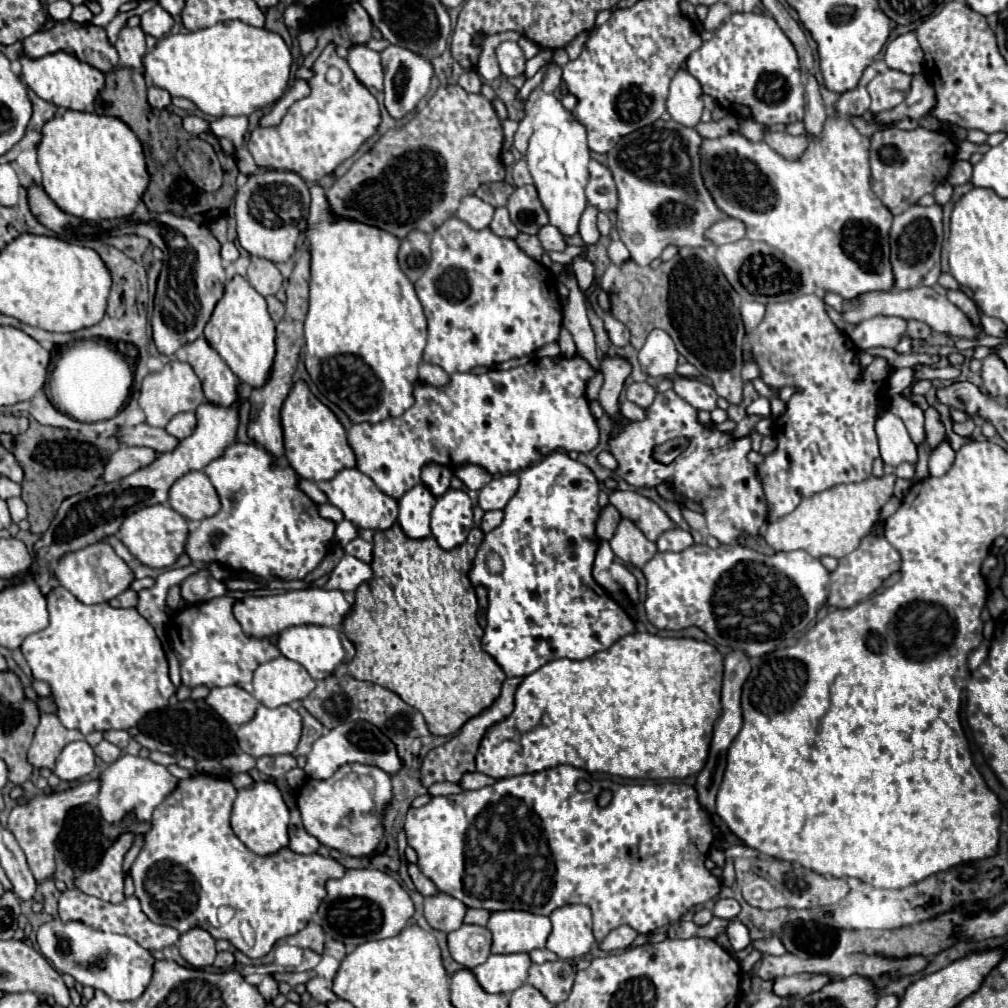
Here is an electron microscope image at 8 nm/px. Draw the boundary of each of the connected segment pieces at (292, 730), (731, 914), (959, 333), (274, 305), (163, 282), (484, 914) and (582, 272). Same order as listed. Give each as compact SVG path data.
M259 706L255 716L247 724L239 726L235 736L237 736L239 748L245 754L251 754L253 758L271 756L271 754L291 754L291 752L295 752L295 748L299 744L301 716L291 706L279 706L273 710L267 706Z
M723 898L723 900L717 900L715 902L715 908L713 908L713 914L717 918L725 918L725 920L733 920L737 914L739 914L741 906L737 900L729 900L729 898Z
M921 286L921 288L911 288L911 290L889 290L889 292L867 292L867 296L859 296L859 300L843 300L843 310L841 316L845 320L845 324L859 324L867 318L873 316L899 316L899 318L913 318L913 320L921 320L925 324L931 326L931 330L941 332L941 334L949 334L955 338L977 338L983 328L971 324L971 318L961 312L959 308L955 308L955 304L951 304L947 300L947 296L937 294L933 288L929 286Z
M267 296L265 300L267 300L267 306L269 306L271 318L273 318L275 322L279 322L279 320L283 318L283 314L285 314L285 306L283 306L275 296Z
M37 184L29 188L29 204L33 214L39 218L39 222L45 224L63 240L91 240L91 238L107 238L117 234L139 234L147 238L153 246L159 246L165 256L163 256L161 276L157 282L155 310L151 318L155 346L161 354L173 356L177 348L185 346L187 342L193 342L203 334L203 328L217 300L223 296L225 288L225 270L219 254L221 244L217 242L215 236L207 232L205 226L197 224L191 218L179 218L171 212L163 214L145 212L143 216L133 214L131 218L87 222L57 208L57 204Z
M469 908L467 914L465 914L465 918L463 918L463 922L465 922L465 924L479 924L479 926L485 926L487 920L489 920L489 914L491 914L491 912L487 912L487 910Z
M577 256L577 272L575 272L575 276L577 276L577 282L579 282L579 288L581 290L587 290L589 286L591 286L591 282L593 282L593 264L591 262L587 262L585 258L581 258L581 256Z

